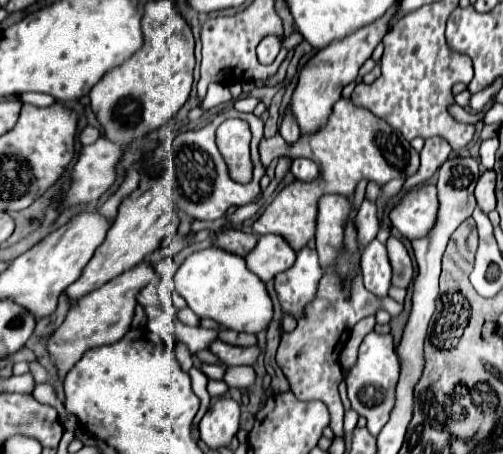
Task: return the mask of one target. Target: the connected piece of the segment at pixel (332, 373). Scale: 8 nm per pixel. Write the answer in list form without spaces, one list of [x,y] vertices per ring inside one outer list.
[[[358,268],[358,278],[354,278],[354,286],[350,286],[350,294],[342,290],[342,278],[334,278],[334,274],[326,274],[318,284],[318,294],[310,306],[306,306],[304,316],[298,320],[298,326],[292,332],[284,332],[276,362],[282,368],[284,376],[290,382],[290,390],[296,394],[298,400],[322,400],[330,410],[330,428],[336,436],[342,436],[342,418],[344,408],[338,394],[338,384],[342,382],[342,368],[340,368],[340,352],[350,338],[350,330],[354,324],[378,308],[386,310],[386,298],[376,298],[368,292],[362,284],[362,272]]]

